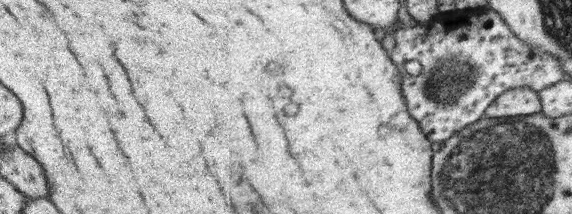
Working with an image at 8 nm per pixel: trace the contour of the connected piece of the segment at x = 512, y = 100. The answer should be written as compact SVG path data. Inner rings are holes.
M527 86L508 90L498 97L488 108L487 118L528 116L543 112L543 102L539 92Z

